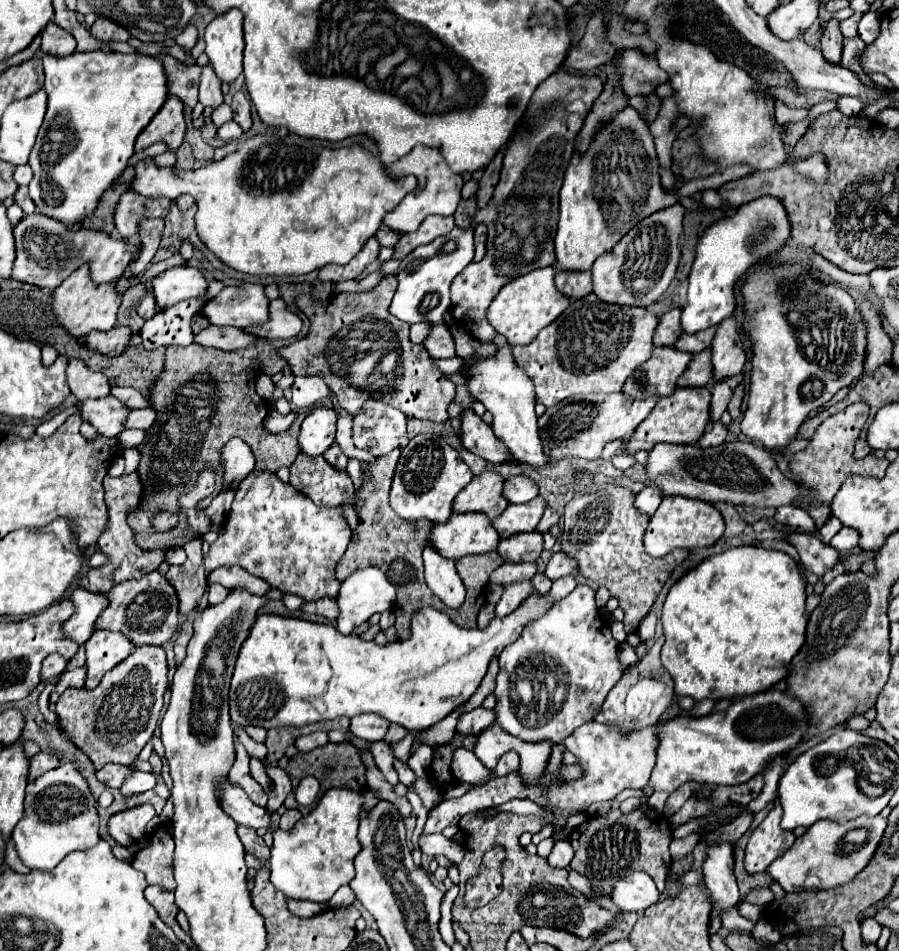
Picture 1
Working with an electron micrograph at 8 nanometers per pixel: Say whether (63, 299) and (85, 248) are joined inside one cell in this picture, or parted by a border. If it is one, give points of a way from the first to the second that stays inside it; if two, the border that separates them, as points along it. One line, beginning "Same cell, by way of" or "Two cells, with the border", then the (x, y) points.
Two cells, with the border (52, 292), (83, 263), (89, 263), (92, 280), (95, 280), (97, 283), (108, 283), (124, 277)

